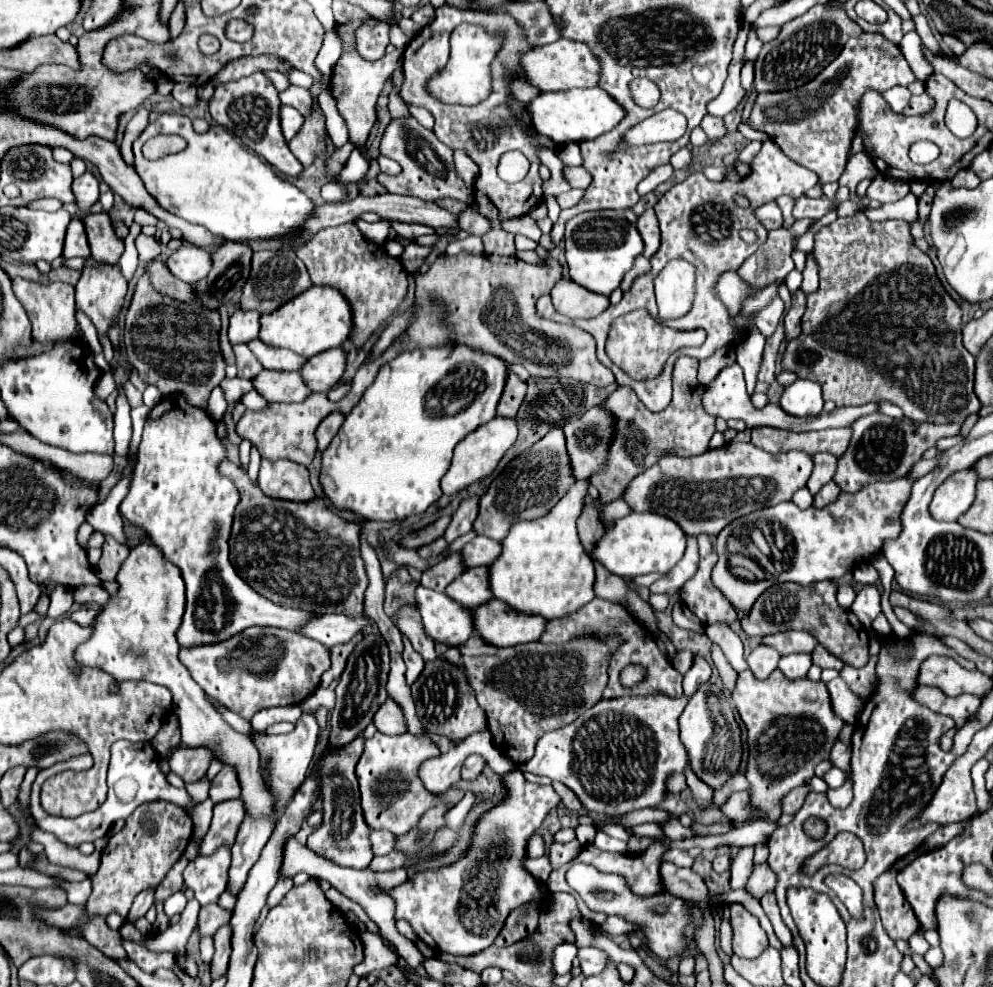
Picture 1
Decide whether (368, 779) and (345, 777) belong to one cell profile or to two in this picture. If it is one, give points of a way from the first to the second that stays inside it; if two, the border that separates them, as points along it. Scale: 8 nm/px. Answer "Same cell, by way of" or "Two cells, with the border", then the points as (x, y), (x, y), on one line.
Two cells, with the border (366, 741), (361, 759), (355, 768), (355, 774), (359, 783), (361, 808), (370, 831)

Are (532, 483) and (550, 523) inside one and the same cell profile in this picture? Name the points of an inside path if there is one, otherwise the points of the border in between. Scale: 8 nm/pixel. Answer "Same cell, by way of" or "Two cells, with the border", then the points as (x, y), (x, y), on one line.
Two cells, with the border (510, 530), (517, 522), (522, 522), (523, 520), (531, 521), (548, 514), (575, 482)

